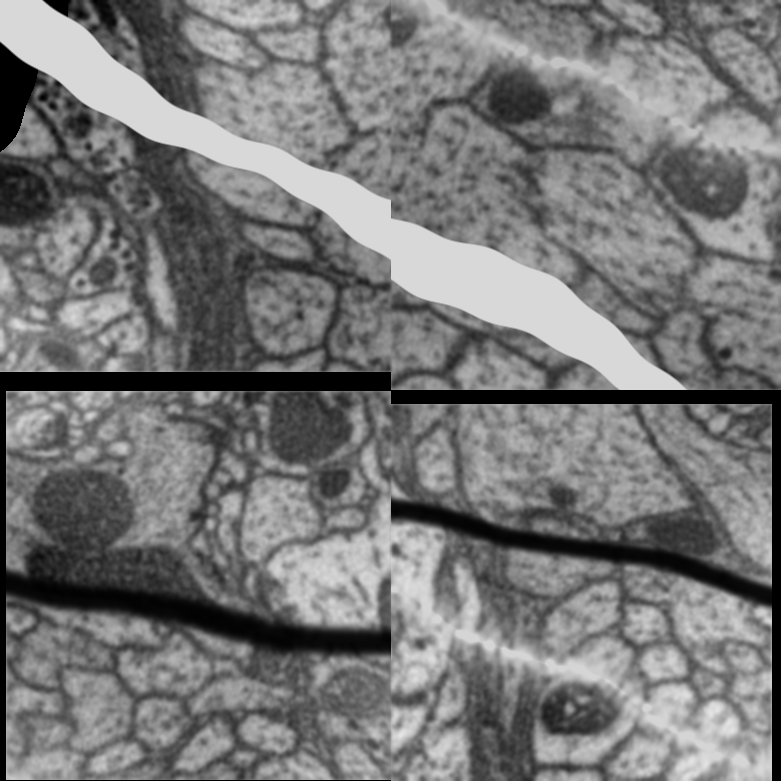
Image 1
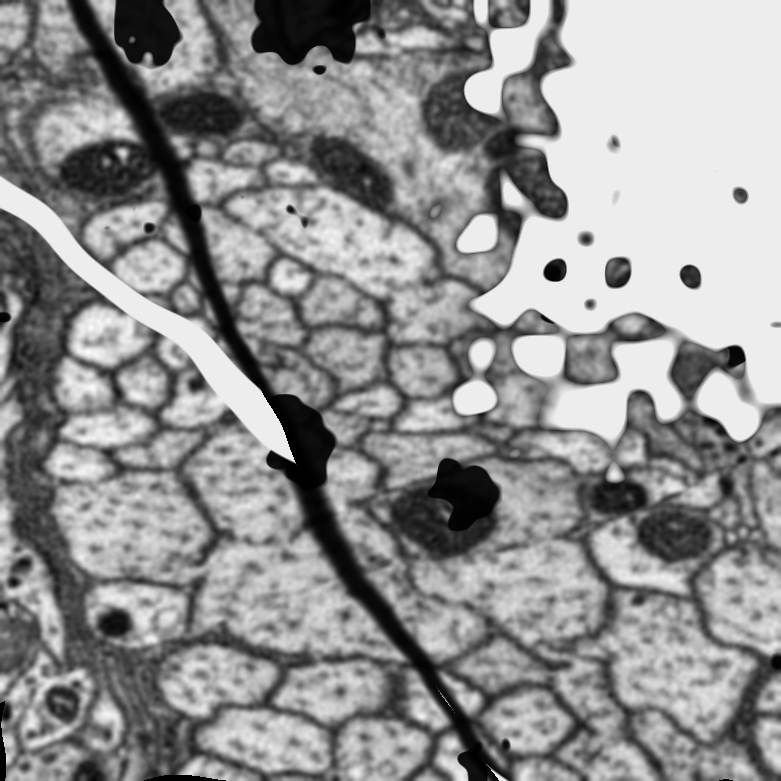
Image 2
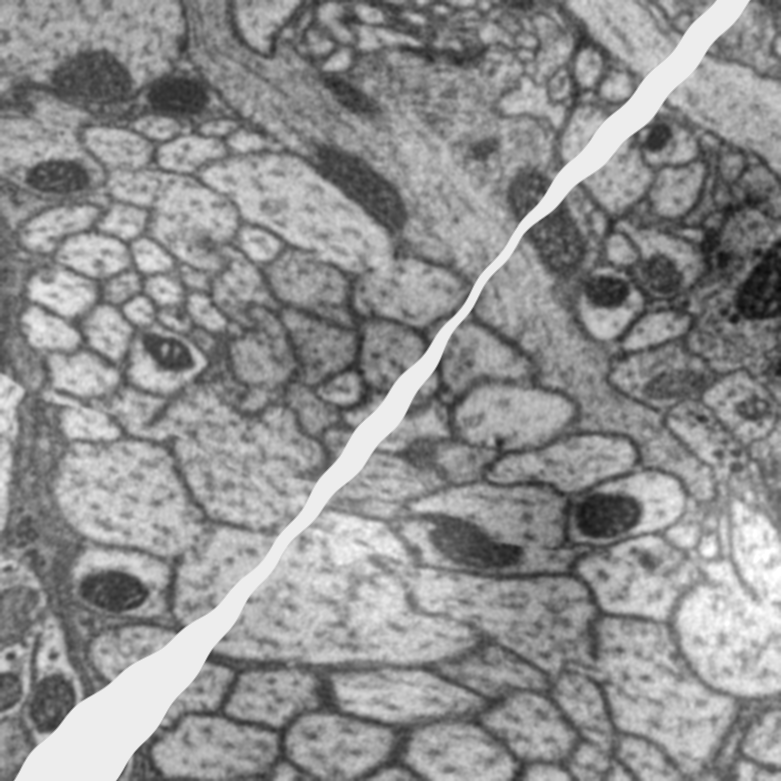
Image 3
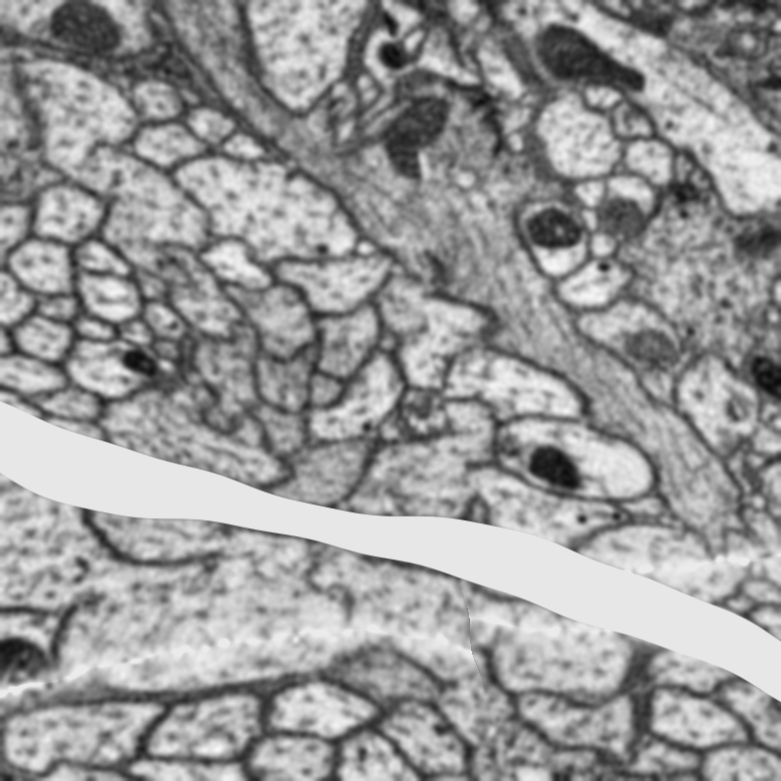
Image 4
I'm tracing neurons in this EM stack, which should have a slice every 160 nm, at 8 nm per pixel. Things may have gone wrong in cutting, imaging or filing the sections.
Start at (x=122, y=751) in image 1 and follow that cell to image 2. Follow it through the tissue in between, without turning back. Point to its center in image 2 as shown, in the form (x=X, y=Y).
(x=381, y=401)

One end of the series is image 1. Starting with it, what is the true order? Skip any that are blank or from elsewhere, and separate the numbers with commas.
1, 2, 3, 4

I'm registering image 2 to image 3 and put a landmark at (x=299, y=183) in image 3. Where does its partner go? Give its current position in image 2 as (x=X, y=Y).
(x=319, y=207)

